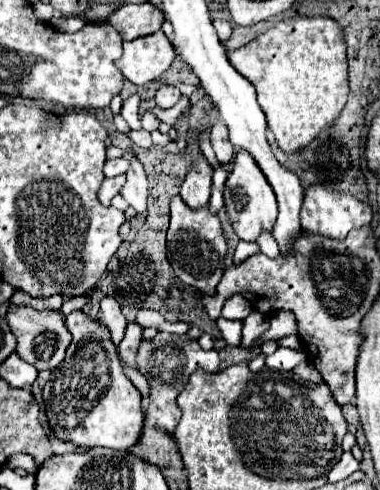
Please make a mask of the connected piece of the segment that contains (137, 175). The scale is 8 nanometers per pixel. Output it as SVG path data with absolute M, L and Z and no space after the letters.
M126 153L124 157L130 163L130 167L126 171L126 183L122 185L120 195L130 203L130 207L134 207L138 213L142 213L142 211L146 211L146 197L148 197L146 173L134 153Z

